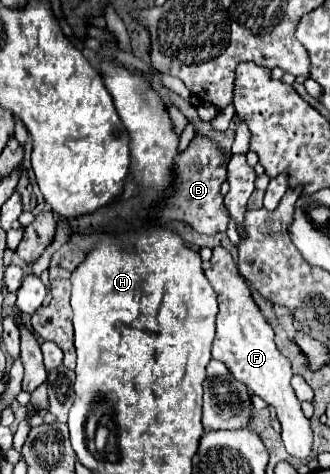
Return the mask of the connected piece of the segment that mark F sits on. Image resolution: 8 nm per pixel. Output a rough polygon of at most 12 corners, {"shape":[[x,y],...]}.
{"shape":[[213,248],[213,358],[275,408],[287,452],[311,454],[291,360],[233,256]]}

